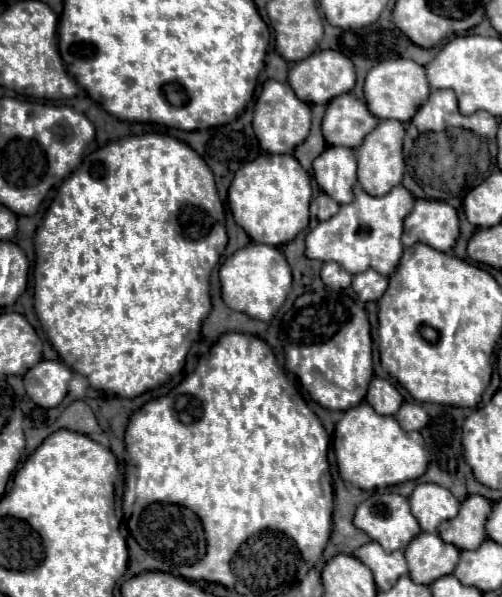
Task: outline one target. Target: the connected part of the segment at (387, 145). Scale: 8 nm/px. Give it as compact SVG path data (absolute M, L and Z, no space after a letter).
M379 120L377 128L365 136L363 144L355 150L357 162L359 162L359 184L363 190L371 196L383 196L387 194L395 184L401 184L403 172L405 172L405 160L403 160L403 136L405 128L399 120Z

